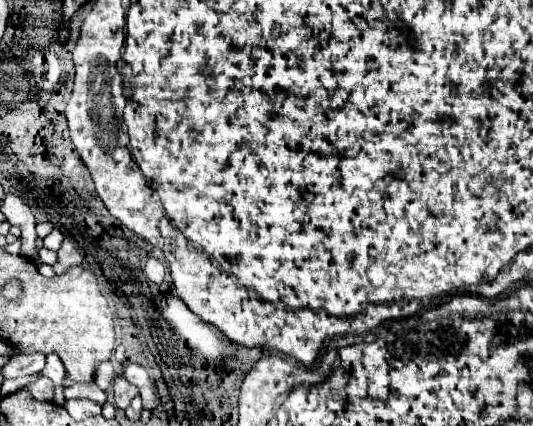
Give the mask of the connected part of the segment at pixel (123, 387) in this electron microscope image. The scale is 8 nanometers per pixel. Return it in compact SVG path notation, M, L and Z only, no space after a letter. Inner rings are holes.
M117 376L115 382L113 382L113 398L115 398L115 404L125 410L129 406L129 402L131 402L133 396L137 396L135 386L129 384L123 376Z

